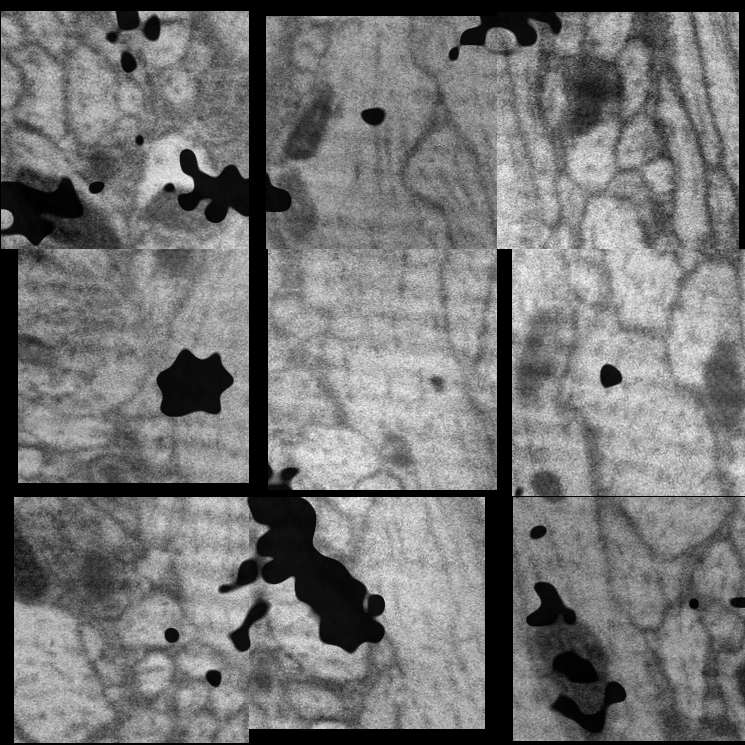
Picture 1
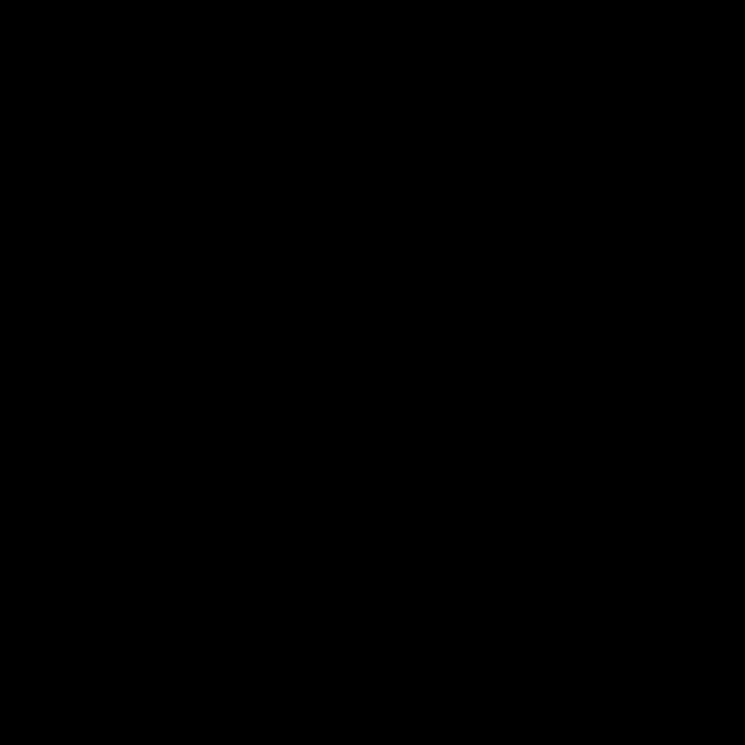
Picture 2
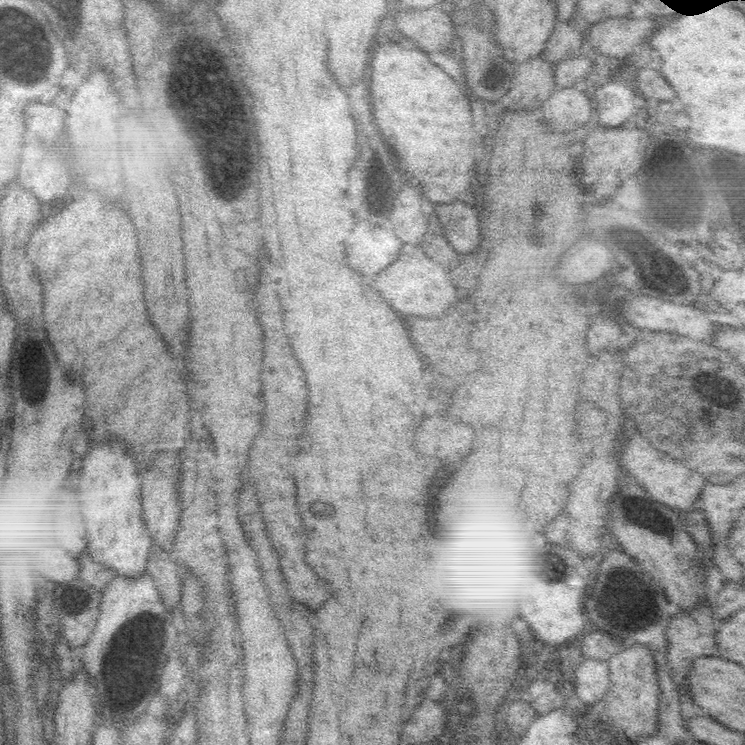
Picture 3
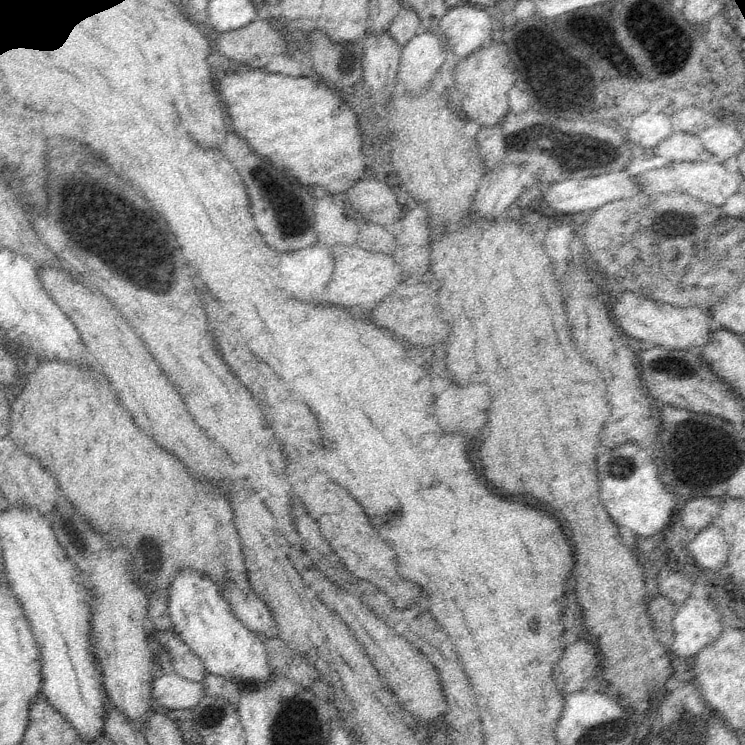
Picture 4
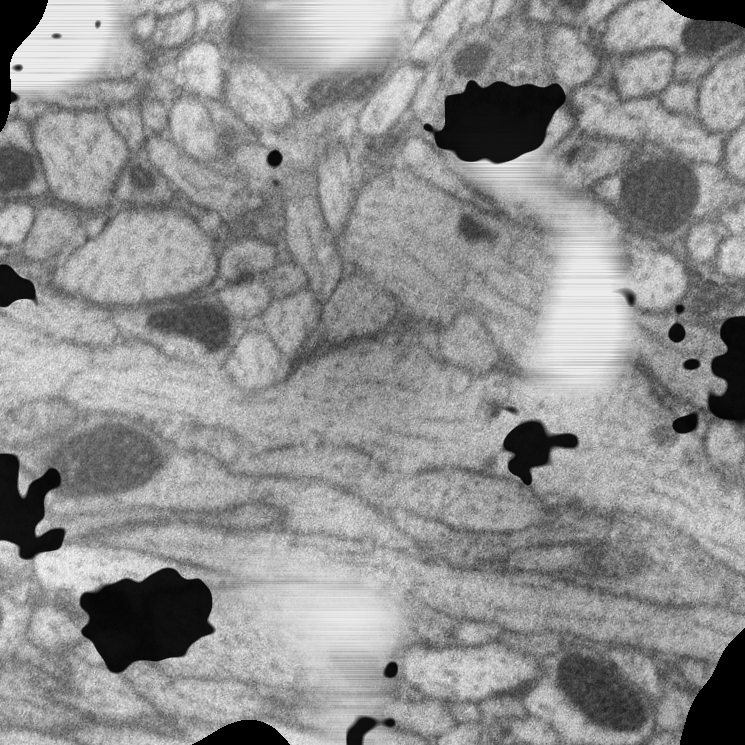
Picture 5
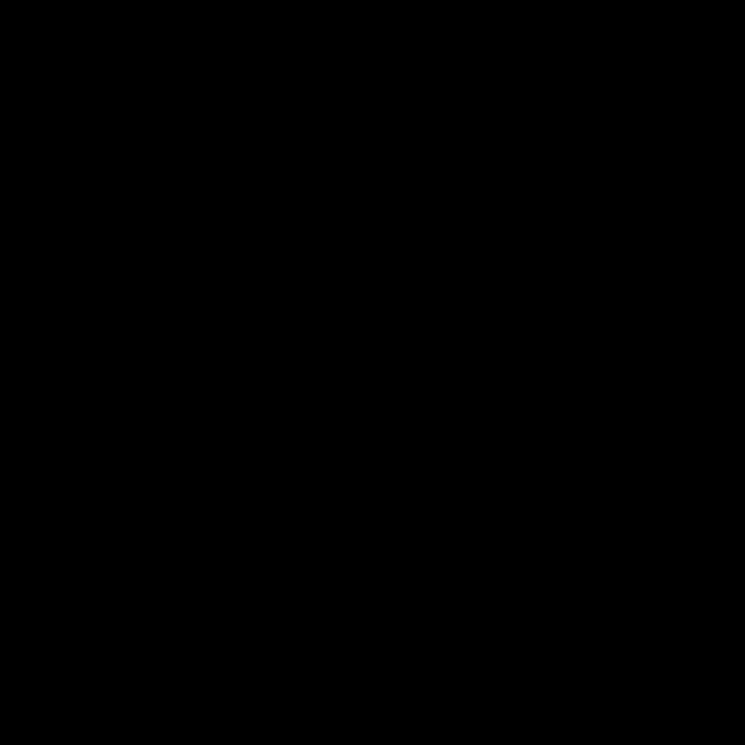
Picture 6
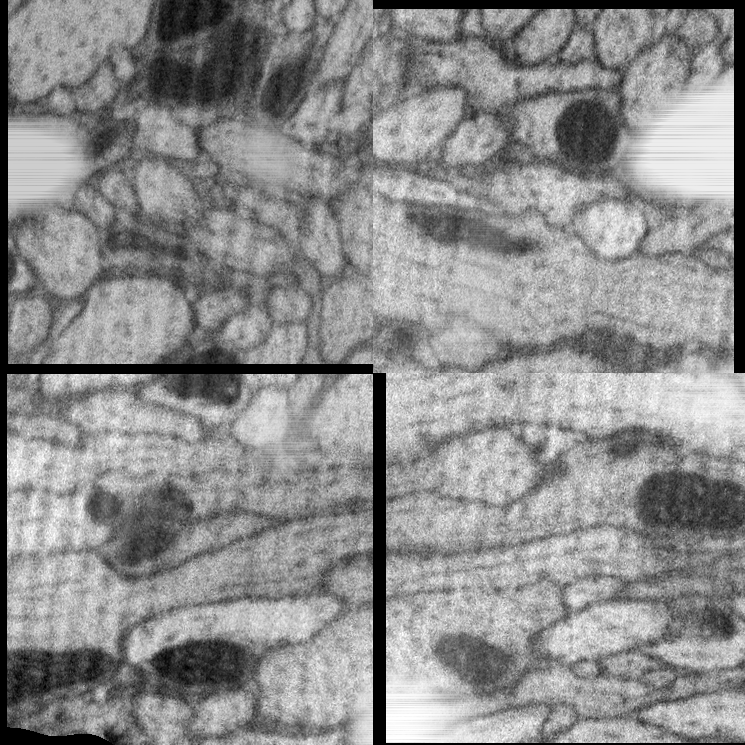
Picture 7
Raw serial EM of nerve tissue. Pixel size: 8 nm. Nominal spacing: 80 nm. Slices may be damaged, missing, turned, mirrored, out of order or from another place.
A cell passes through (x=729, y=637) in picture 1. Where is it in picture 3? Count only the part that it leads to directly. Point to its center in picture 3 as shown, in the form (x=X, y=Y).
(x=47, y=118)

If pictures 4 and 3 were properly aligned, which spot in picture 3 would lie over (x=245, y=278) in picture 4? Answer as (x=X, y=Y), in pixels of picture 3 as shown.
(x=304, y=229)

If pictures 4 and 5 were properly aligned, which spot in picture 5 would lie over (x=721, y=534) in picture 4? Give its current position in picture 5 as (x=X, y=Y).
(x=733, y=238)

